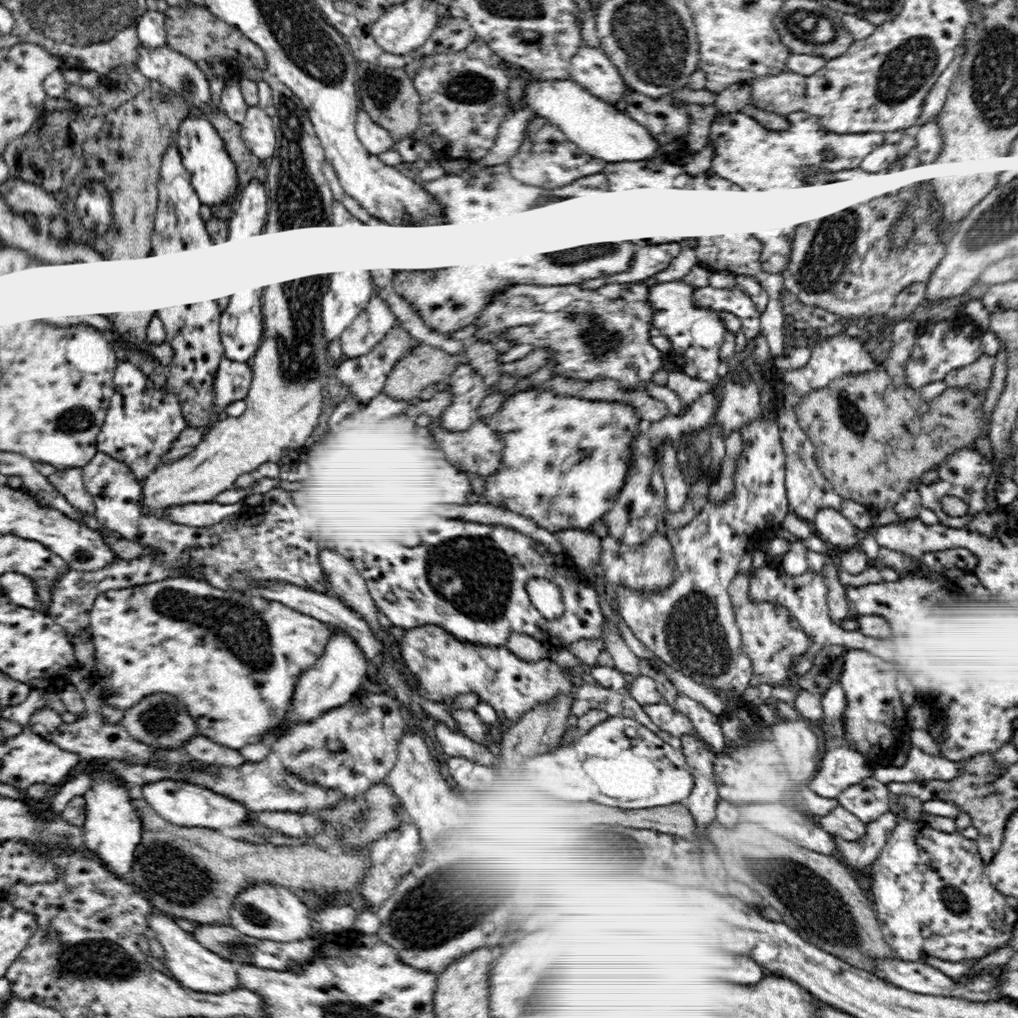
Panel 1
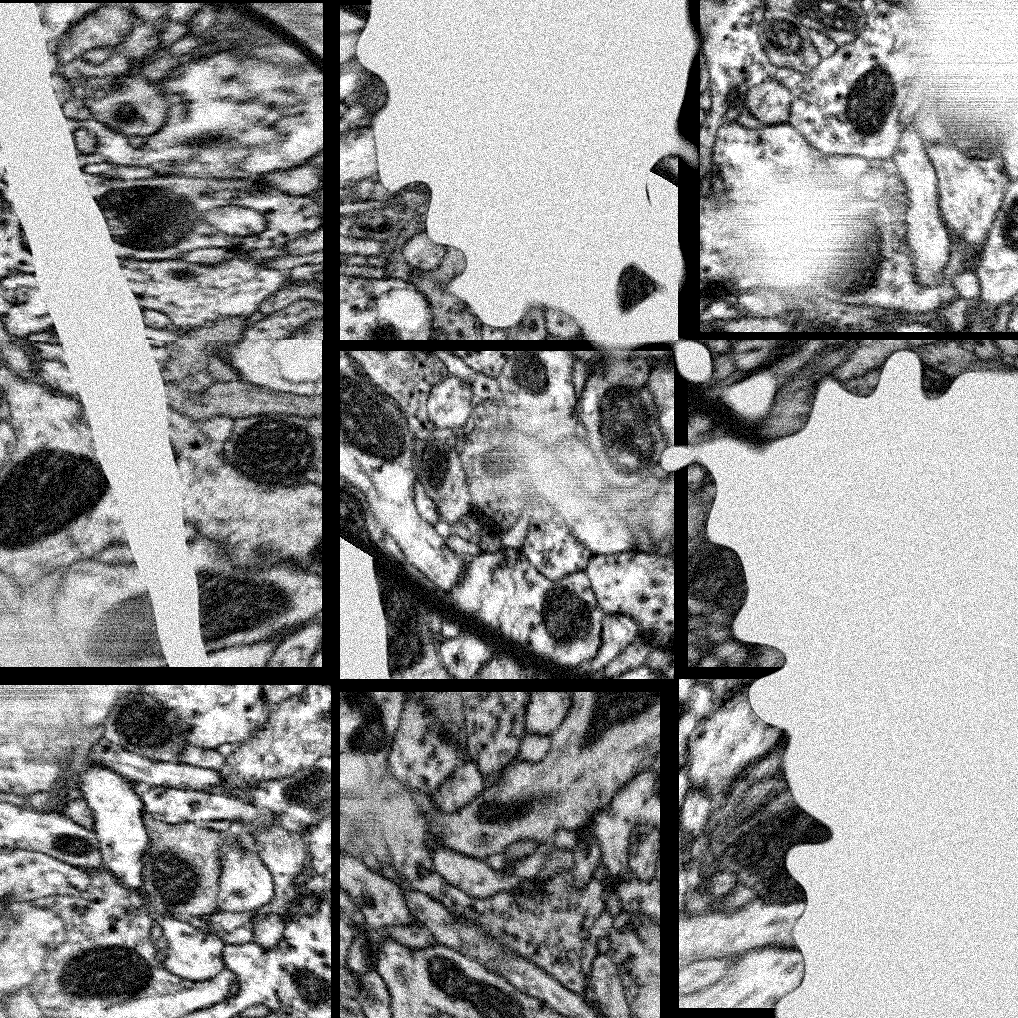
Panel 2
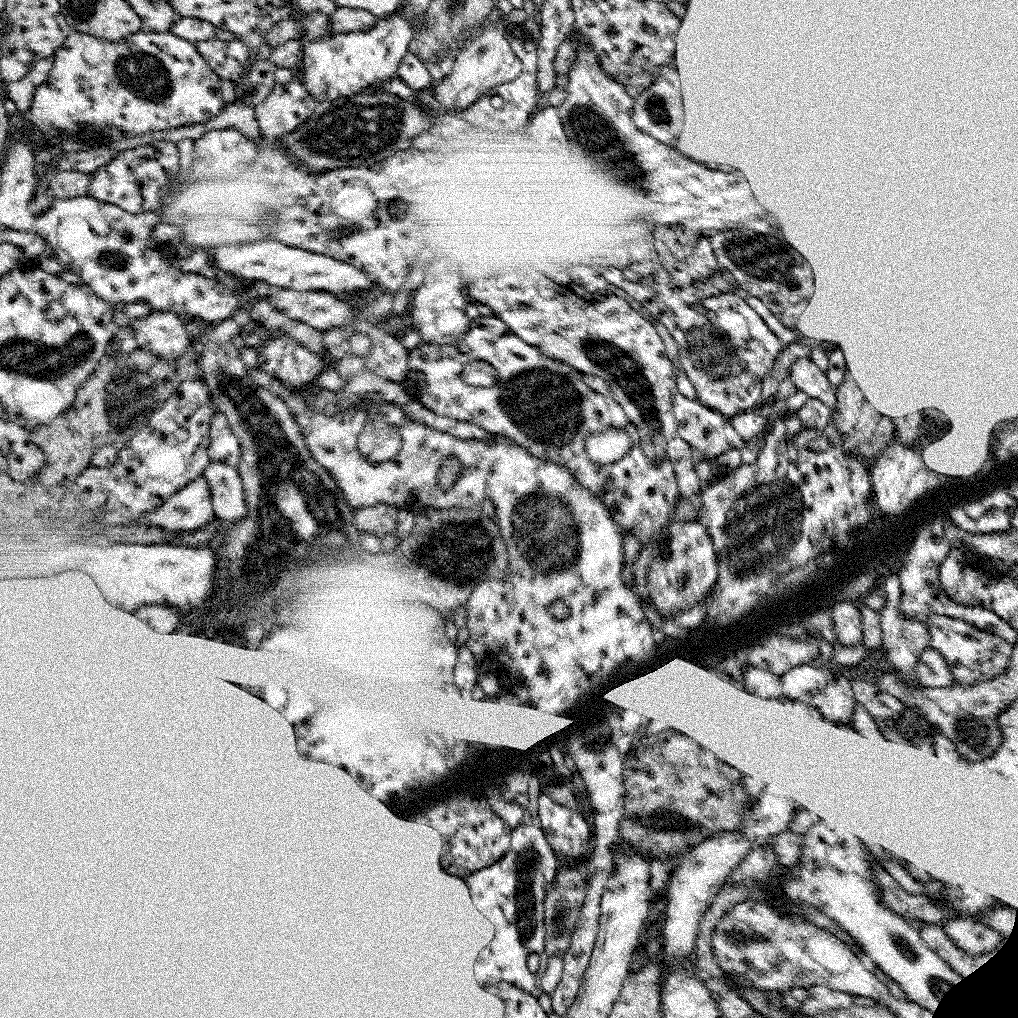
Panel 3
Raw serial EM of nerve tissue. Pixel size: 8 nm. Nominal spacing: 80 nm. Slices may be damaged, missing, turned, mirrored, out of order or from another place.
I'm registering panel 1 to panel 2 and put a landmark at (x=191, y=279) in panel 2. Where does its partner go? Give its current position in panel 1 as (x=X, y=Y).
(x=509, y=668)

